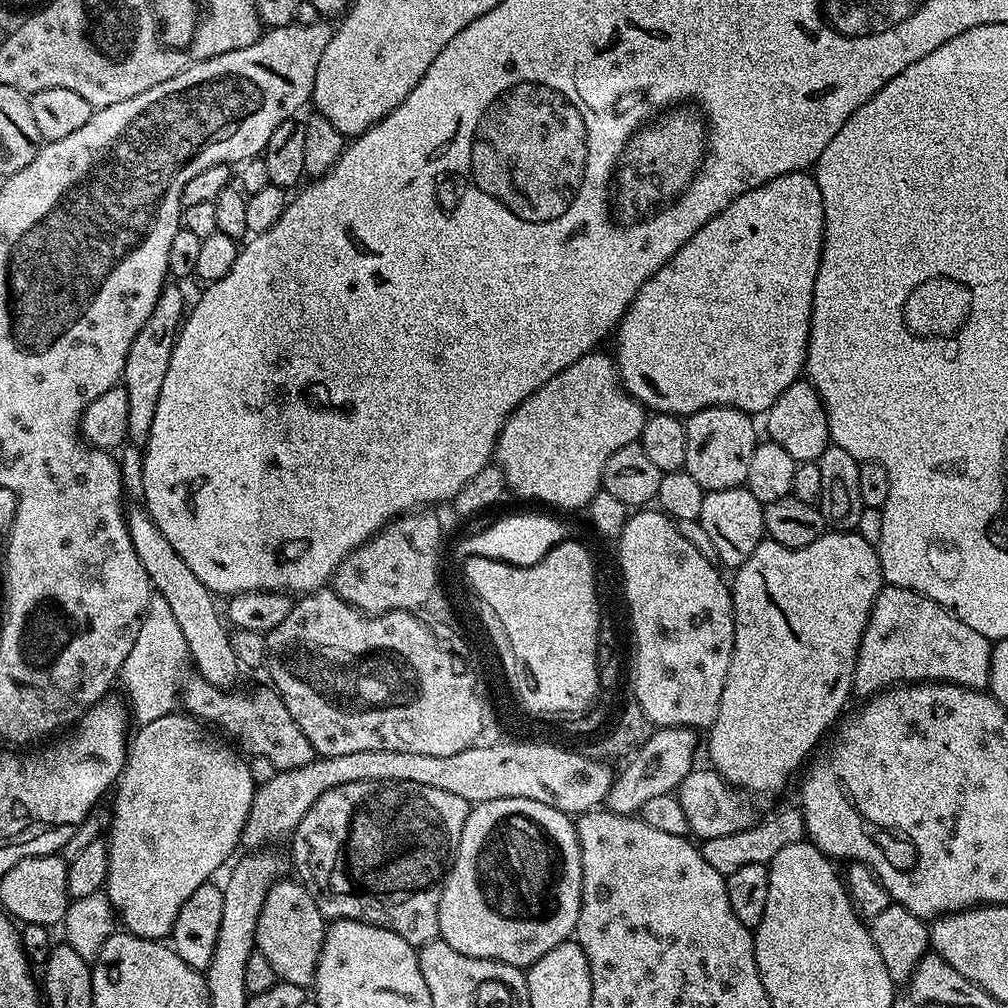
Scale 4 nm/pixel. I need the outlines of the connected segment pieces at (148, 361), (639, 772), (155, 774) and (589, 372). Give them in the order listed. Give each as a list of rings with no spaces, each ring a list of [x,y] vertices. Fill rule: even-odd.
[[[176,282],[165,283],[164,289],[154,302],[154,310],[150,310],[150,318],[138,330],[138,338],[130,346],[130,354],[126,354],[126,366],[122,377],[122,386],[126,390],[126,398],[130,401],[130,422],[128,423],[128,440],[143,446],[148,442],[150,426],[154,426],[154,410],[158,410],[158,394],[162,394],[162,378],[166,378],[166,369],[170,366],[170,354],[176,345],[176,333],[186,315],[184,292]]]
[[[656,728],[648,741],[627,761],[629,764],[624,773],[615,777],[612,793],[606,801],[607,811],[616,812],[619,816],[636,816],[650,798],[658,798],[658,794],[667,792],[675,793],[697,763],[696,736],[697,733],[690,728]]]
[[[173,710],[168,715],[162,718],[154,718],[154,722],[146,722],[135,729],[128,745],[128,759],[124,762],[120,779],[114,785],[116,801],[112,804],[112,829],[109,830],[108,836],[106,835],[108,877],[104,880],[103,891],[112,904],[112,911],[118,917],[119,923],[127,931],[147,940],[163,941],[165,938],[171,937],[174,918],[178,918],[178,910],[182,910],[182,902],[186,902],[186,898],[190,898],[190,894],[194,894],[194,890],[198,890],[198,886],[209,883],[215,877],[212,875],[224,863],[227,865],[233,859],[232,851],[238,848],[240,844],[240,835],[246,826],[246,818],[250,814],[252,799],[258,787],[252,780],[252,775],[248,769],[248,760],[242,758],[241,753],[235,747],[229,746],[223,739],[220,739],[221,741],[215,740],[211,736],[213,733],[195,716],[187,714],[179,716],[178,713],[180,712]]]
[[[600,351],[587,352],[578,358],[578,362],[554,374],[550,382],[534,390],[534,394],[530,394],[530,398],[523,400],[508,416],[496,440],[494,456],[498,467],[504,472],[505,485],[511,491],[513,488],[518,495],[528,500],[541,500],[556,508],[587,509],[594,494],[601,491],[604,467],[610,454],[614,454],[614,450],[622,450],[622,446],[639,441],[644,429],[646,409],[624,391],[615,359],[609,353],[607,356]]]

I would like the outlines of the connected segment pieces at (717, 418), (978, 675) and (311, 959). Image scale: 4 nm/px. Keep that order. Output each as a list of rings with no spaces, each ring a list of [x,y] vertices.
[[[714,406],[706,410],[698,410],[684,420],[686,430],[686,462],[683,471],[698,482],[705,492],[714,490],[730,490],[747,485],[750,474],[750,458],[754,458],[754,450],[758,443],[756,424],[749,413],[737,408]]]
[[[885,586],[881,588],[872,613],[868,615],[868,625],[862,634],[856,659],[852,690],[857,697],[860,695],[863,698],[871,698],[901,682],[943,682],[984,690],[989,687],[988,679],[992,673],[992,646],[993,641],[978,634],[978,630],[970,630],[966,622],[921,592]]]
[[[281,879],[272,887],[270,894],[266,894],[266,902],[262,902],[262,910],[258,914],[255,951],[260,952],[262,958],[269,960],[277,981],[307,989],[316,979],[316,967],[320,961],[322,942],[326,935],[326,917],[318,910],[316,899],[312,897],[311,892],[299,879],[291,879]]]

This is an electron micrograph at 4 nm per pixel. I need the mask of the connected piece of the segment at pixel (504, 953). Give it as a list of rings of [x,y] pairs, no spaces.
[[[498,798],[490,802],[475,805],[466,818],[466,826],[462,826],[462,838],[458,842],[456,859],[453,860],[444,881],[442,898],[438,906],[439,939],[445,940],[458,954],[466,954],[470,958],[486,958],[506,962],[515,968],[528,969],[542,954],[554,950],[563,940],[573,939],[578,922],[578,914],[582,906],[582,854],[576,833],[573,817],[554,806],[546,806],[542,802],[534,802],[530,798]]]

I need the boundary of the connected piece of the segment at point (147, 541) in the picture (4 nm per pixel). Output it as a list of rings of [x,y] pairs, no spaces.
[[[129,507],[126,519],[134,554],[138,554],[138,560],[142,562],[155,593],[164,597],[169,603],[170,610],[173,611],[174,618],[181,627],[182,636],[186,639],[189,659],[193,666],[195,664],[195,671],[212,685],[225,690],[235,687],[242,668],[231,646],[231,635],[223,622],[221,613],[220,616],[218,614],[215,604],[217,601],[213,593],[195,577],[193,570],[178,554],[178,550],[174,550],[174,546],[166,542],[162,530],[158,530],[158,526],[145,507]]]

